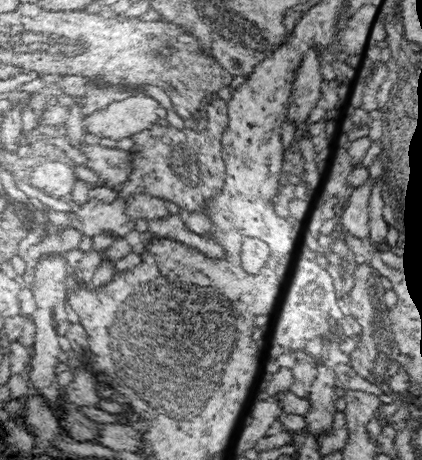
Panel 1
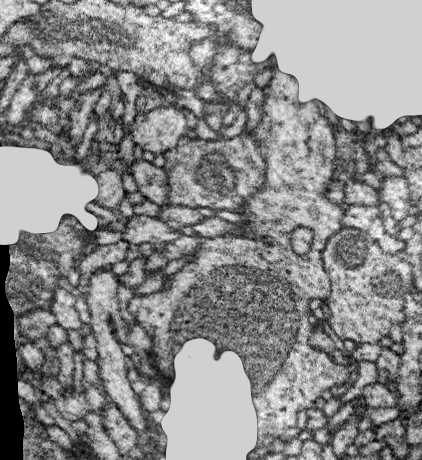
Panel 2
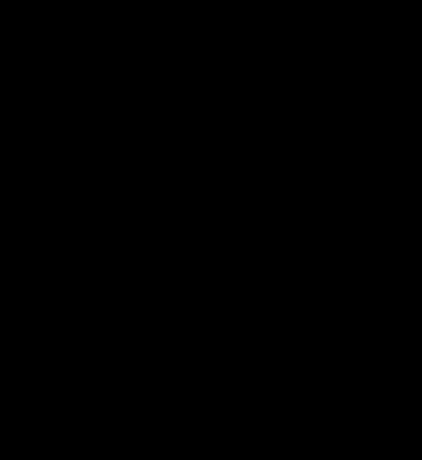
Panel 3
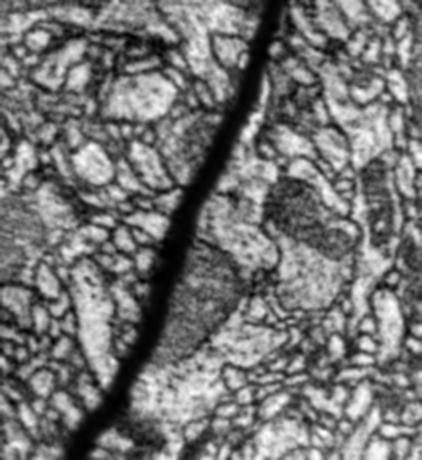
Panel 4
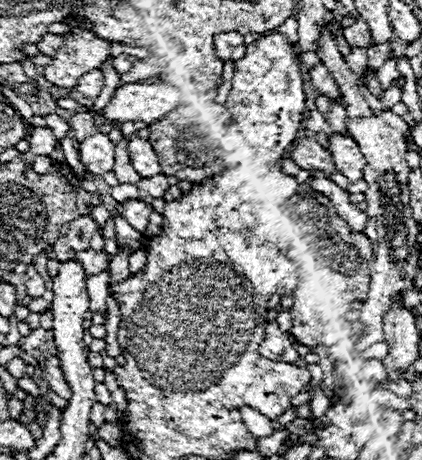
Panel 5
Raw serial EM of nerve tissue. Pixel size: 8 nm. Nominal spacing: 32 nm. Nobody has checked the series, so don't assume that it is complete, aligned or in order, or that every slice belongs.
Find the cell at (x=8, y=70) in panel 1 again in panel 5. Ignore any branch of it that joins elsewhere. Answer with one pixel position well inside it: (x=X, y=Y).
(x=51, y=43)

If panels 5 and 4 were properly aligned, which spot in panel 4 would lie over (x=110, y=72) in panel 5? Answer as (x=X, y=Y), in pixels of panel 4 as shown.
(x=98, y=63)

